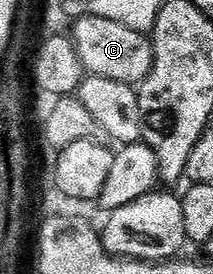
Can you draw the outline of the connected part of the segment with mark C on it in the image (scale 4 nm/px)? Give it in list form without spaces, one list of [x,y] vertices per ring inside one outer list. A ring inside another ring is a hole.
[[[99,16],[78,18],[72,23],[73,46],[79,52],[79,60],[85,65],[86,75],[107,76],[107,80],[119,80],[136,87],[146,78],[153,67],[153,44],[146,35],[131,32],[115,20],[103,20]]]

